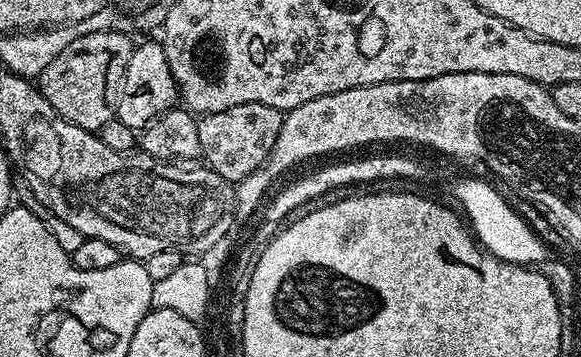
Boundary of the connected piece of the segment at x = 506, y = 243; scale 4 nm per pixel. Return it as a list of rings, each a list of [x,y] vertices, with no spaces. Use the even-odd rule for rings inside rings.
[[[471,175],[467,181],[467,191],[469,201],[462,201],[459,207],[468,219],[476,240],[491,255],[519,266],[539,265],[548,258],[548,245],[532,230],[528,220],[523,215],[521,217],[493,186]]]

